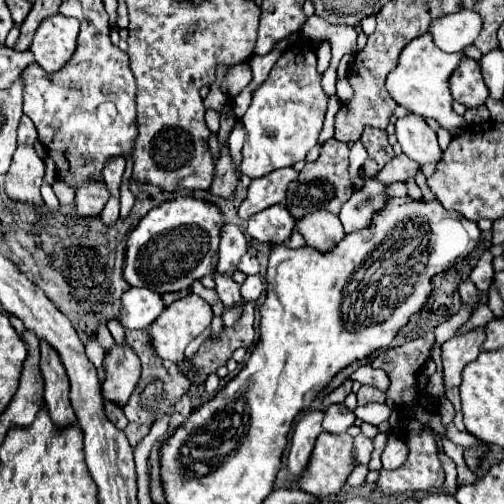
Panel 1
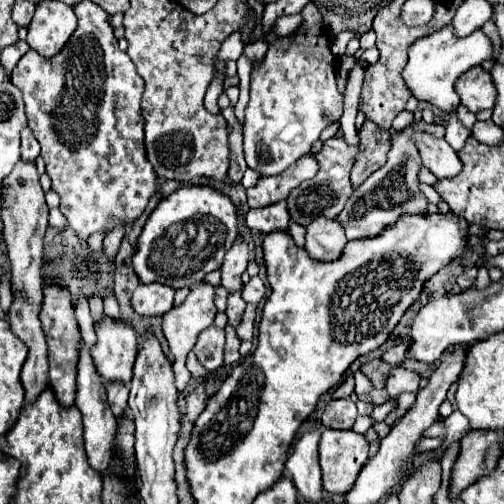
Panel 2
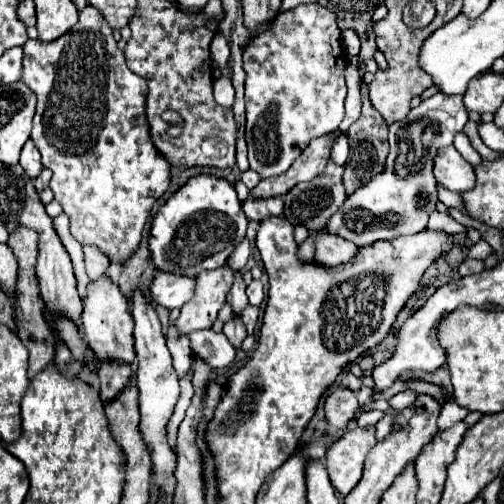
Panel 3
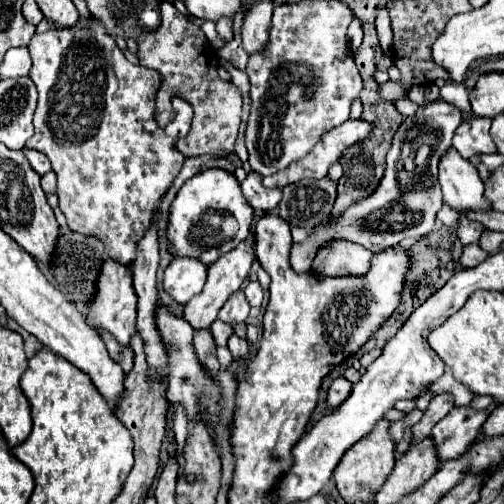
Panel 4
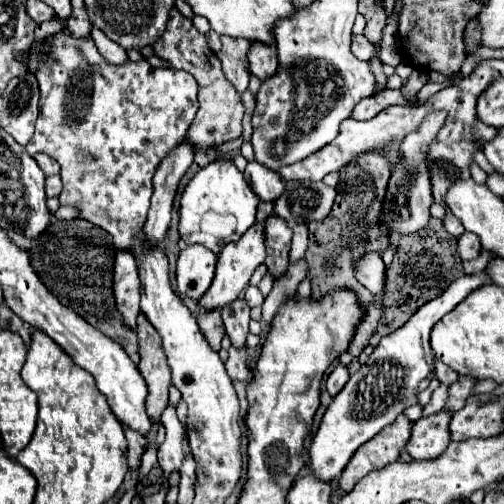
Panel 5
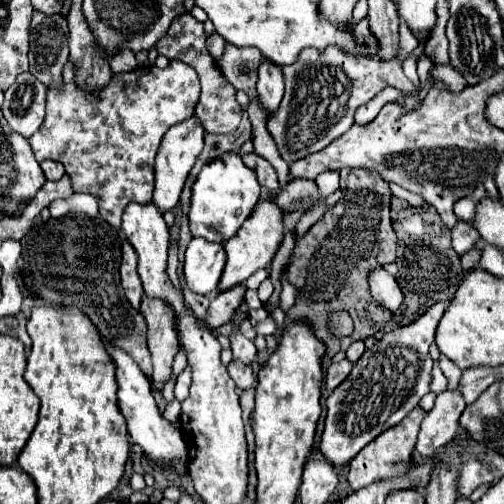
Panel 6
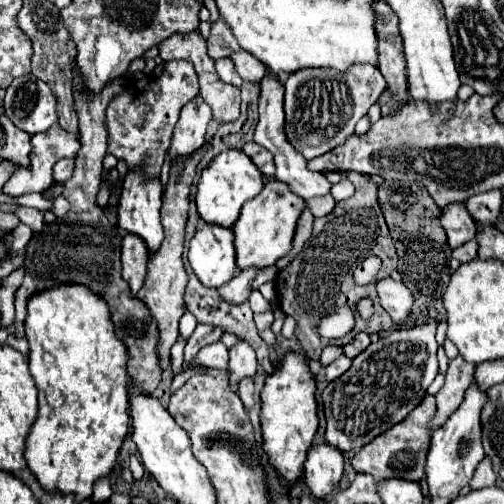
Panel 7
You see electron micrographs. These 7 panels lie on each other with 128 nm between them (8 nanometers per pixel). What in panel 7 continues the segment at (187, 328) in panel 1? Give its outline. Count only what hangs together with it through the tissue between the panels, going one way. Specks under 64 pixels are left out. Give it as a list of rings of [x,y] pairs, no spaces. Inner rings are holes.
[[[238,50],[230,56],[230,60],[234,62],[234,68],[240,74],[240,78],[246,82],[260,82],[266,74],[266,66],[260,60],[256,60],[250,52]],[[270,180],[256,198],[248,200],[232,228],[238,270],[246,270],[250,266],[268,268],[274,266],[276,260],[280,260],[284,254],[288,254],[302,208],[304,200],[300,200],[300,196],[296,196],[288,184],[280,184],[278,180]]]

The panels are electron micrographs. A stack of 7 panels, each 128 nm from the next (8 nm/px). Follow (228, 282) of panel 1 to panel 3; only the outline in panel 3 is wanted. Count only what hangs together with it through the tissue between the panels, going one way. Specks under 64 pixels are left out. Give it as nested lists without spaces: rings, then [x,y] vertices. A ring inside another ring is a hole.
[[[234,314],[232,320],[228,320],[228,322],[224,324],[224,334],[226,334],[228,340],[232,342],[232,346],[234,346],[236,350],[240,350],[240,344],[242,344],[242,340],[246,338],[246,328],[244,328],[242,318]]]

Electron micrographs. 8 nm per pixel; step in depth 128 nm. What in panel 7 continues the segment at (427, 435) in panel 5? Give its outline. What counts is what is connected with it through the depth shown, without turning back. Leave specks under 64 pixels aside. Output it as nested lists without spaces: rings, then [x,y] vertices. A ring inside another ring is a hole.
[[[458,356],[456,360],[450,360],[448,366],[448,374],[446,374],[446,382],[440,388],[440,392],[436,394],[436,414],[430,420],[428,428],[436,430],[440,426],[444,426],[444,422],[448,420],[448,416],[452,416],[452,412],[456,412],[456,408],[462,404],[464,400],[464,392],[468,390],[468,386],[472,384],[472,376],[474,376],[474,364],[462,360],[462,356]]]

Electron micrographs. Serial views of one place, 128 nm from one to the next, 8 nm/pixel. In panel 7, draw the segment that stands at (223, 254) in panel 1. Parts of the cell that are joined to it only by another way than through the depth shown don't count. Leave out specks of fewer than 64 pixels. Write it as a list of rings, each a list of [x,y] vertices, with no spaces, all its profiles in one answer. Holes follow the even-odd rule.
[[[240,340],[236,346],[230,348],[228,372],[232,386],[236,386],[242,378],[246,376],[252,378],[256,374],[256,354],[250,344],[244,344],[244,340]]]

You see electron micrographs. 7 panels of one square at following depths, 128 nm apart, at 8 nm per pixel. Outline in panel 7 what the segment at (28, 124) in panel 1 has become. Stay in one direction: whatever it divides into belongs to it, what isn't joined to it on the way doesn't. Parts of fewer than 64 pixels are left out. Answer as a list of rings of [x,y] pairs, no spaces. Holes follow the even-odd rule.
[[[58,160],[52,168],[52,176],[54,176],[54,182],[64,182],[72,176],[72,170],[74,170],[74,160]]]

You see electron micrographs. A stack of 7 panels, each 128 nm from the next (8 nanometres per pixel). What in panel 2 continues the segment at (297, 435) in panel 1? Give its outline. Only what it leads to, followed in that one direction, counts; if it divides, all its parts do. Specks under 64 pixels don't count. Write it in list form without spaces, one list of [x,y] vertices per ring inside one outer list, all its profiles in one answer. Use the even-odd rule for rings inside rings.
[[[306,432],[294,446],[286,462],[286,470],[306,502],[320,502],[324,498],[322,492],[322,476],[318,464],[318,440],[320,432]]]

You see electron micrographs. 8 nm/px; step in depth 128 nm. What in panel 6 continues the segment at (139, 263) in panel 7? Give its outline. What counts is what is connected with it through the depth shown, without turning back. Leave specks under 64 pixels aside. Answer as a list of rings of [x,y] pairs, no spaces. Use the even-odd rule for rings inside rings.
[[[128,240],[122,242],[122,264],[120,264],[120,280],[122,280],[122,288],[126,292],[128,302],[132,304],[132,308],[140,310],[140,300],[142,300],[142,284],[140,284],[140,276],[136,272],[136,264],[138,264],[138,256],[134,252],[134,248],[130,246]]]

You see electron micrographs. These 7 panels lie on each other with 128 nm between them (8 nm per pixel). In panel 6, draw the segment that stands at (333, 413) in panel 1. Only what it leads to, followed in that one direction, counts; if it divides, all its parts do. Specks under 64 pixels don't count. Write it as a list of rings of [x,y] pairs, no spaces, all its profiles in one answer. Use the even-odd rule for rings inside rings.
[[[342,360],[338,364],[332,364],[328,368],[328,372],[326,372],[326,388],[328,388],[328,392],[332,392],[336,386],[340,386],[346,380],[346,376],[350,374],[350,370],[352,370],[350,360]]]

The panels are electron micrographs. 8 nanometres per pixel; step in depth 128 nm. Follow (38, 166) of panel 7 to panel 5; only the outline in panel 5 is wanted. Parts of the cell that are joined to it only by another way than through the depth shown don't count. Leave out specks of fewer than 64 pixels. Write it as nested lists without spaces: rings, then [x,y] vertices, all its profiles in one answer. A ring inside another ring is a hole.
[[[66,30],[56,32],[48,56],[40,60],[40,72],[36,80],[40,86],[40,116],[36,120],[36,132],[26,144],[28,154],[46,152],[60,165],[62,191],[60,205],[76,206],[78,218],[88,220],[104,228],[114,238],[118,250],[132,250],[134,236],[140,232],[150,208],[152,178],[164,156],[176,148],[186,136],[194,114],[198,110],[198,84],[182,70],[154,68],[146,60],[110,64],[98,52],[92,38],[76,40]]]

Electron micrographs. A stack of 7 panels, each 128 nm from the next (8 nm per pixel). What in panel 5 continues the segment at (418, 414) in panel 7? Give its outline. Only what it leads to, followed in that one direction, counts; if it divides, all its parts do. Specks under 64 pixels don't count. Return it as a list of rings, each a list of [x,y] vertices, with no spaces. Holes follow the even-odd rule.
[[[400,416],[396,424],[390,424],[380,432],[380,436],[374,436],[364,448],[356,450],[356,456],[348,462],[348,468],[344,468],[340,476],[340,486],[344,492],[350,492],[356,482],[360,482],[366,474],[372,470],[380,470],[400,458],[400,450],[406,446],[412,432],[412,422],[406,416]]]

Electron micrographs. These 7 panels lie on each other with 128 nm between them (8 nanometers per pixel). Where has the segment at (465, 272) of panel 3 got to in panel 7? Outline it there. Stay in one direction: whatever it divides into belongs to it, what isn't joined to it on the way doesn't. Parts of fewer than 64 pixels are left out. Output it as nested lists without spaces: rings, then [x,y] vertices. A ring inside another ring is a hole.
[[[450,204],[442,210],[442,226],[448,234],[448,244],[458,248],[476,236],[476,222],[464,204]]]

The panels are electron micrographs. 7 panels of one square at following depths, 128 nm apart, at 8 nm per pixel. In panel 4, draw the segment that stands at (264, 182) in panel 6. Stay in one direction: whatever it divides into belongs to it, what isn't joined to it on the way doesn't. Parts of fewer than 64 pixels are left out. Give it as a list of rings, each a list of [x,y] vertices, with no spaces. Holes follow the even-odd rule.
[[[256,172],[248,174],[248,178],[242,182],[242,192],[248,200],[248,204],[254,210],[262,210],[262,212],[272,212],[274,208],[278,208],[278,202],[282,198],[280,188],[264,188],[262,180]]]

